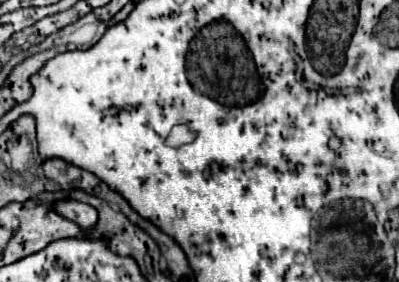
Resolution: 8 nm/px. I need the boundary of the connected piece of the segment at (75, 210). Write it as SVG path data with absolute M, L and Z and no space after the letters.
M60 200L52 208L56 210L56 214L62 214L64 218L74 220L82 228L92 228L98 220L96 210L84 202L78 202L78 200Z

